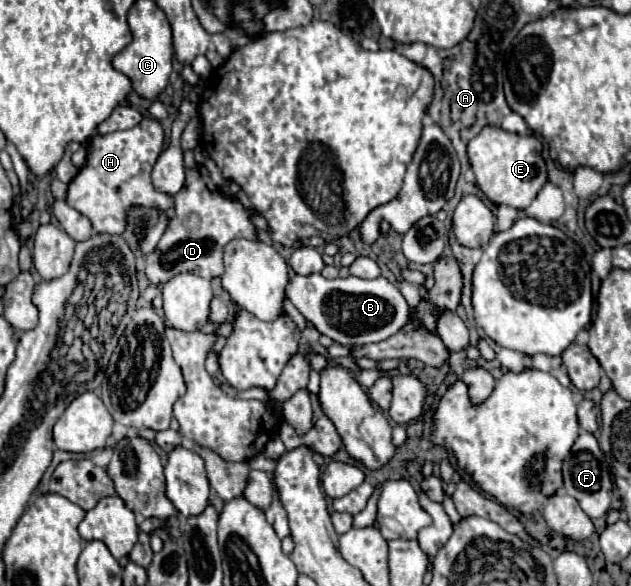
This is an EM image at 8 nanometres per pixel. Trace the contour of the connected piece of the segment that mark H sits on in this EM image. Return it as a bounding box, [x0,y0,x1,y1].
[66,118,174,234]

